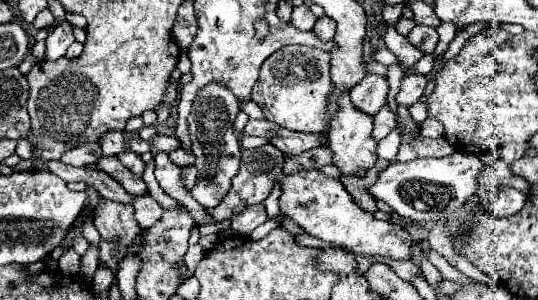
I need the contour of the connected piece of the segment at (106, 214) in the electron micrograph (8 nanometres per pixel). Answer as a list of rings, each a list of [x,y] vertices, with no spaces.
[[[101,198],[97,202],[97,208],[93,210],[93,222],[101,238],[121,240],[121,248],[117,250],[119,254],[125,252],[125,248],[131,244],[131,240],[141,234],[141,228],[135,220],[135,208],[133,204],[123,204],[115,200],[105,200]]]

